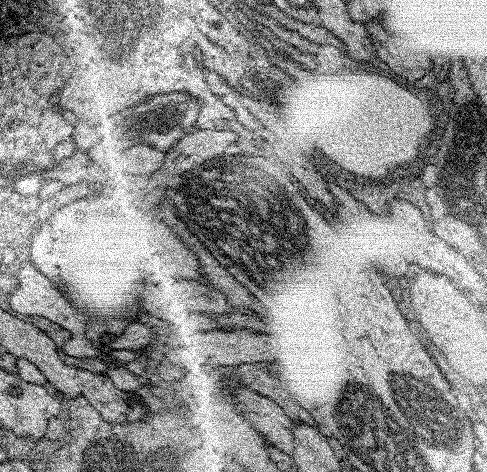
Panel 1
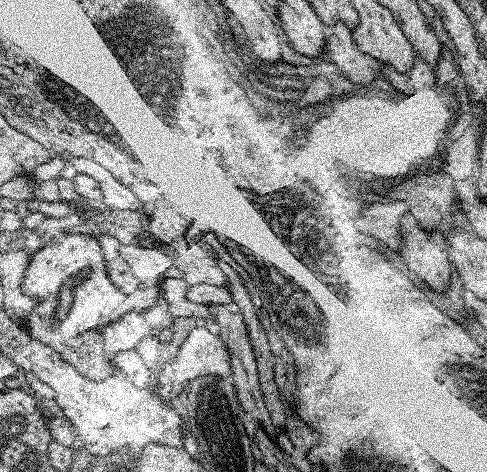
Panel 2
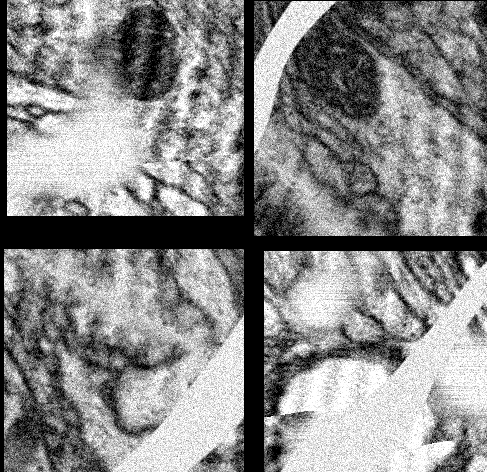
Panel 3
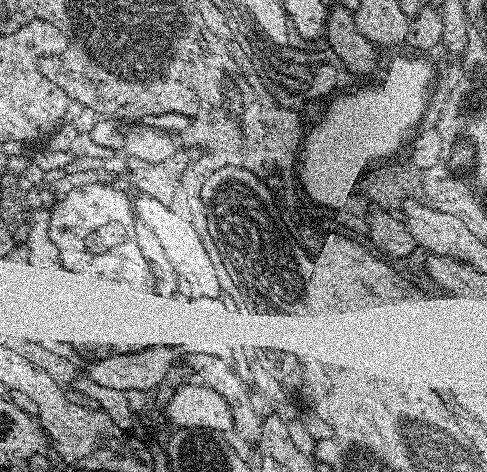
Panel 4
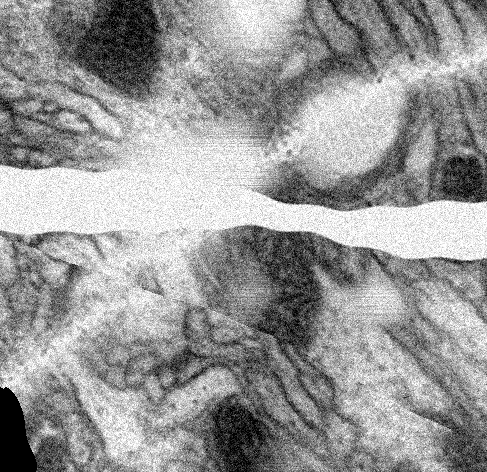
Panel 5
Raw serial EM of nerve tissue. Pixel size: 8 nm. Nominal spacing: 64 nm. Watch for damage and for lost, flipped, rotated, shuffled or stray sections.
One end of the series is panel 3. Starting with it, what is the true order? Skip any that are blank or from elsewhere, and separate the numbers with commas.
3, 5, 2, 4, 1

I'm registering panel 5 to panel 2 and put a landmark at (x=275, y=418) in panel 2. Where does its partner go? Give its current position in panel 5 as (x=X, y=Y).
(x=307, y=417)

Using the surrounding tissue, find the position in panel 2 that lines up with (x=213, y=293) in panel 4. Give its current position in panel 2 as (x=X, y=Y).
(x=212, y=275)

